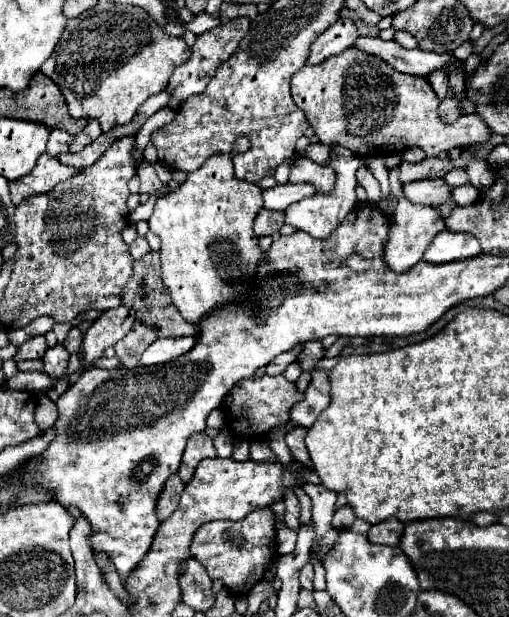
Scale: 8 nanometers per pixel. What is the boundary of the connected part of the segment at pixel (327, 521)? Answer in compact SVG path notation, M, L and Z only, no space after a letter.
M308 484L308 486L304 486L304 492L312 498L312 504L314 504L312 522L314 522L316 538L314 538L312 552L316 552L316 546L322 542L326 530L332 528L332 518L336 512L336 492L328 490L320 484Z

